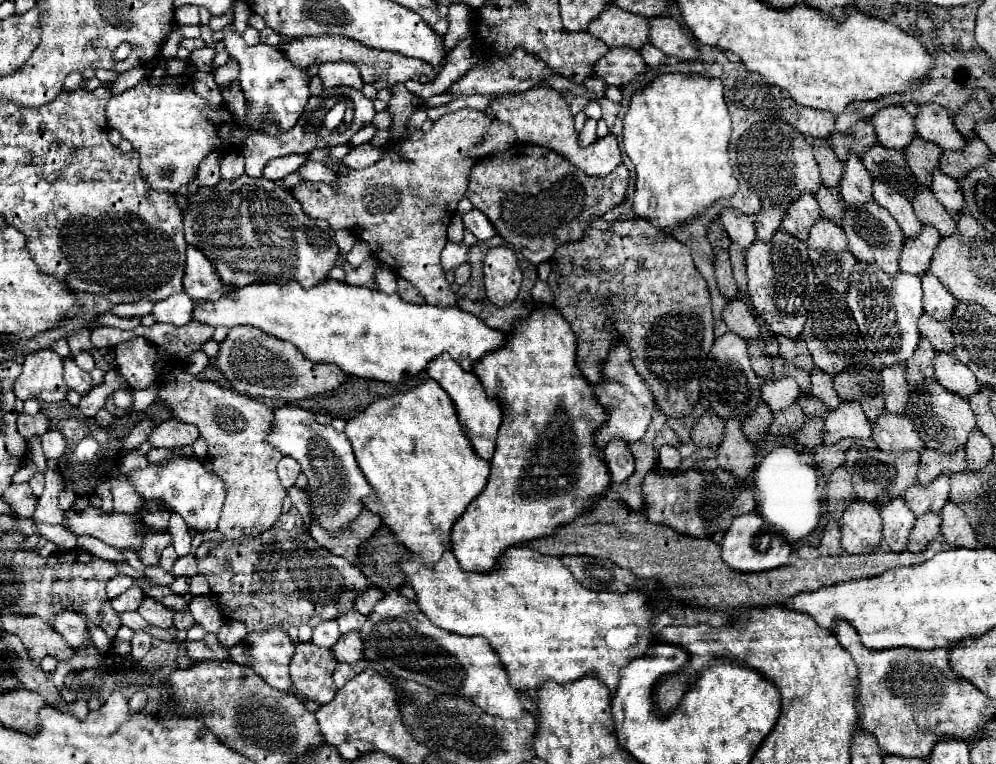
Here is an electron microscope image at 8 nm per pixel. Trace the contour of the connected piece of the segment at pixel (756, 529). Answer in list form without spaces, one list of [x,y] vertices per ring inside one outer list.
[[[746,513],[746,515],[738,515],[730,529],[726,531],[724,535],[724,541],[722,541],[722,559],[724,563],[734,569],[734,571],[740,571],[740,573],[754,573],[754,571],[768,571],[768,569],[774,569],[774,567],[780,567],[784,565],[788,559],[790,559],[790,553],[792,553],[792,547],[790,543],[782,537],[782,535],[772,535],[770,537],[770,547],[766,551],[760,551],[758,549],[758,543],[760,543],[760,537],[764,535],[764,529],[762,529],[762,519],[758,513]]]

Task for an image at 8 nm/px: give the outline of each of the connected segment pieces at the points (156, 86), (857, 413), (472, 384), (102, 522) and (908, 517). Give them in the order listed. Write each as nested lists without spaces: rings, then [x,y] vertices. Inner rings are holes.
[[[182,75],[154,81],[142,79],[126,93],[110,97],[106,119],[108,125],[120,131],[120,135],[132,143],[134,151],[140,153],[140,167],[152,189],[168,189],[172,193],[196,175],[208,151],[232,147],[230,131],[236,125],[228,109],[212,109],[192,91],[192,77]]]
[[[840,401],[840,405],[830,409],[824,419],[824,443],[836,443],[844,437],[870,437],[870,421],[858,401]]]
[[[442,353],[440,357],[432,359],[432,363],[428,363],[426,373],[434,381],[438,381],[442,385],[442,389],[446,389],[446,393],[450,395],[450,399],[456,405],[456,411],[458,411],[460,421],[468,427],[468,433],[470,433],[470,439],[472,439],[472,445],[474,445],[476,453],[482,459],[490,461],[490,457],[494,453],[494,447],[496,447],[496,431],[498,431],[500,421],[502,421],[500,403],[498,401],[492,401],[484,393],[484,387],[480,385],[478,377],[474,373],[470,373],[470,371],[464,371],[460,365],[456,365],[456,361],[448,353]]]
[[[88,505],[84,511],[76,511],[74,507],[68,509],[64,513],[64,527],[74,533],[74,535],[92,535],[92,537],[98,537],[102,539],[104,543],[116,547],[116,549],[134,549],[138,551],[140,549],[140,541],[142,541],[142,535],[136,533],[136,525],[132,521],[130,515],[126,513],[104,513],[102,509],[96,509],[92,505]]]
[[[892,497],[880,503],[880,517],[884,523],[882,529],[882,541],[892,551],[904,551],[908,533],[916,521],[914,513],[908,509],[906,501],[902,497]]]

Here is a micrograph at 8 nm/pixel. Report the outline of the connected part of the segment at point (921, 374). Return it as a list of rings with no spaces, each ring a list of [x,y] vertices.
[[[922,337],[918,347],[916,347],[916,351],[914,351],[914,355],[912,355],[912,359],[906,361],[908,385],[920,383],[920,379],[924,379],[924,377],[932,377],[934,379],[932,357],[934,357],[934,347],[930,345],[930,341],[926,337]]]

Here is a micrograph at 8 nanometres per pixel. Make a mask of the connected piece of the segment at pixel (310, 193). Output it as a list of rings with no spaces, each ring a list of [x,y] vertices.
[[[404,83],[392,85],[386,109],[392,115],[392,139],[382,147],[382,159],[368,169],[350,169],[344,175],[336,177],[336,187],[332,187],[330,183],[302,181],[290,191],[304,205],[304,211],[308,215],[326,219],[334,231],[350,229],[358,239],[370,243],[374,259],[386,263],[394,273],[410,281],[426,303],[438,307],[454,307],[456,297],[444,277],[440,251],[446,245],[446,227],[456,214],[458,201],[464,197],[468,187],[468,175],[476,165],[476,157],[472,157],[470,153],[484,141],[484,135],[492,125],[492,117],[480,109],[460,109],[456,113],[440,117],[429,132],[420,129],[410,131],[408,119],[418,109],[418,103],[420,99],[410,93]]]

